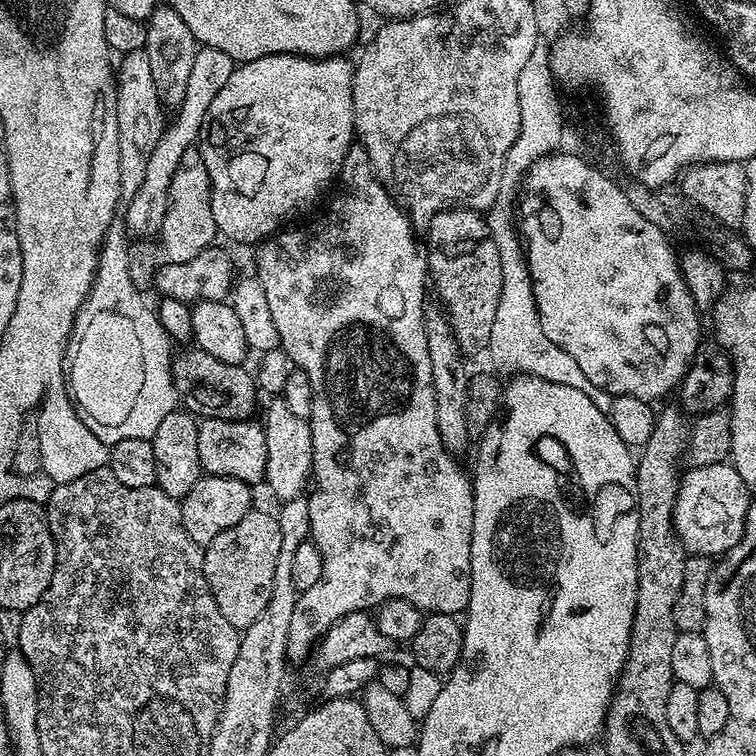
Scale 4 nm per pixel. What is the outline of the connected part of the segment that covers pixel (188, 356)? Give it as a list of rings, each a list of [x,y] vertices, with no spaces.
[[[192,346],[189,352],[184,352],[172,361],[172,381],[176,383],[176,395],[182,401],[185,409],[191,410],[197,417],[209,420],[246,420],[253,415],[256,408],[256,396],[258,397],[258,385],[256,377],[247,367],[230,362],[218,362],[210,354],[202,349]]]

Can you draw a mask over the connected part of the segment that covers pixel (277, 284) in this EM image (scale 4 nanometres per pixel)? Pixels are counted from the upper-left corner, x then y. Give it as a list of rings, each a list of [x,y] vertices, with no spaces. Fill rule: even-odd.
[[[356,142],[349,148],[340,167],[338,184],[344,189],[329,202],[328,209],[309,228],[277,231],[259,245],[260,253],[256,256],[254,272],[255,279],[262,282],[262,290],[266,290],[266,303],[270,305],[270,314],[274,314],[274,326],[278,326],[280,347],[291,358],[293,365],[302,369],[306,378],[310,378],[310,390],[314,390],[310,417],[313,438],[311,475],[314,480],[316,476],[316,484],[320,488],[314,489],[307,501],[310,540],[322,554],[322,578],[314,582],[310,590],[297,595],[296,605],[290,615],[292,636],[296,636],[296,640],[292,640],[292,648],[296,648],[296,644],[304,644],[304,648],[310,653],[315,645],[313,636],[316,636],[316,632],[324,635],[326,630],[330,630],[330,626],[334,626],[351,612],[372,610],[385,604],[387,600],[405,600],[428,614],[441,612],[447,616],[456,616],[467,609],[472,593],[472,481],[469,473],[464,473],[452,461],[455,460],[453,453],[444,449],[442,438],[438,434],[430,350],[424,333],[424,284],[426,288],[428,258],[421,241],[419,244],[412,233],[413,221],[407,211],[393,200],[374,174],[363,144]]]

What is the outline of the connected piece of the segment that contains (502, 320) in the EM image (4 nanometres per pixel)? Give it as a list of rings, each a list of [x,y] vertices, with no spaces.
[[[521,247],[518,254],[502,254],[502,294],[498,294],[498,314],[494,314],[494,326],[490,326],[490,338],[488,339],[487,351],[492,351],[492,356],[496,360],[501,360],[504,364],[509,364],[520,374],[537,376],[550,382],[558,382],[562,386],[574,386],[574,390],[582,390],[602,410],[605,414],[612,408],[613,396],[608,392],[603,392],[594,382],[582,374],[578,367],[578,362],[566,354],[550,338],[546,336],[546,330],[542,328],[540,321],[540,311],[536,305],[536,295],[534,286],[530,278],[528,269],[528,258]]]

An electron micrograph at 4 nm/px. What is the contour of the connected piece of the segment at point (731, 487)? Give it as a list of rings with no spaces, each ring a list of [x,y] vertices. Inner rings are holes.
[[[731,463],[704,464],[689,467],[689,472],[679,477],[676,485],[676,505],[672,508],[674,535],[689,553],[709,558],[719,558],[739,542],[744,533],[744,519],[750,503],[748,487],[742,482],[738,470]]]

